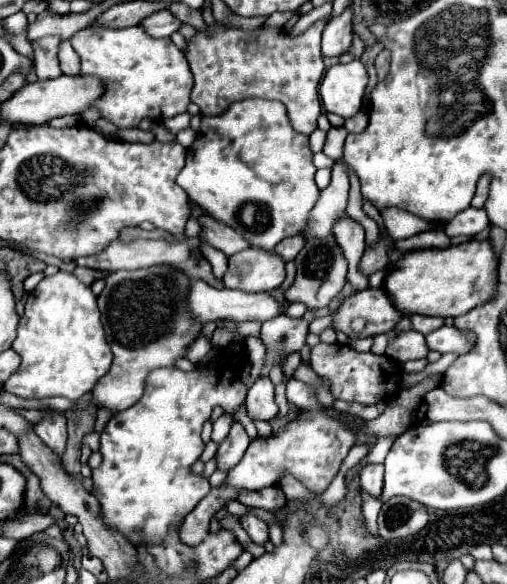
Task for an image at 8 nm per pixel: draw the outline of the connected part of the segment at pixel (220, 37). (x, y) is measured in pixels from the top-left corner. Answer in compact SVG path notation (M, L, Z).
M317 21L299 37L265 27L241 31L221 23L209 27L207 33L199 31L195 39L187 41L187 61L195 77L191 101L199 105L201 115L221 115L229 103L249 97L281 101L287 107L293 129L311 135L321 115L321 101L315 89L323 77L319 49L323 27L325 21Z

